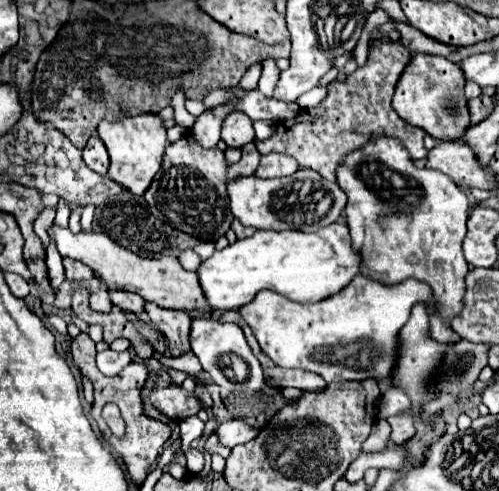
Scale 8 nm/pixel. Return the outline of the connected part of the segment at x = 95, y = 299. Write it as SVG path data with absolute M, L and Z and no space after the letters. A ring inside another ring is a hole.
M92 272L94 274L94 278L98 278L100 280L100 288L98 288L98 292L96 294L92 294L90 296L90 304L92 304L92 308L94 310L102 310L102 312L108 312L110 308L112 308L112 302L110 302L110 298L108 298L108 288L106 288L106 284L104 284L104 280L100 278L100 274L98 272Z

